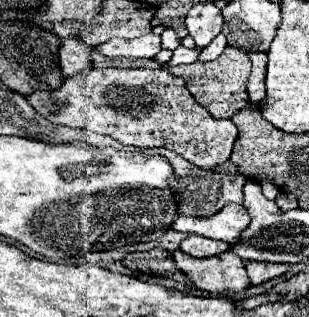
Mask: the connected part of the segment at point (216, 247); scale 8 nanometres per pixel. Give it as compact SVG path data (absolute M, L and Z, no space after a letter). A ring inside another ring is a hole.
M186 236L180 242L180 250L188 252L190 256L196 256L196 258L214 256L214 254L220 254L220 252L224 252L228 248L230 248L230 244L226 244L226 242L210 240L210 238L202 238L202 236Z

